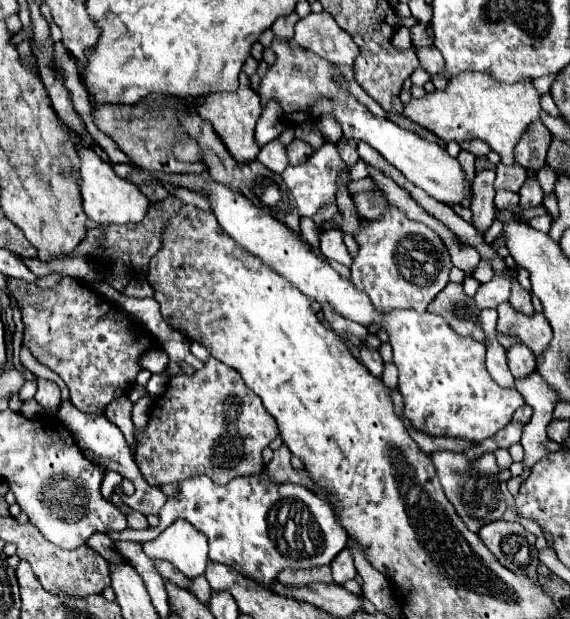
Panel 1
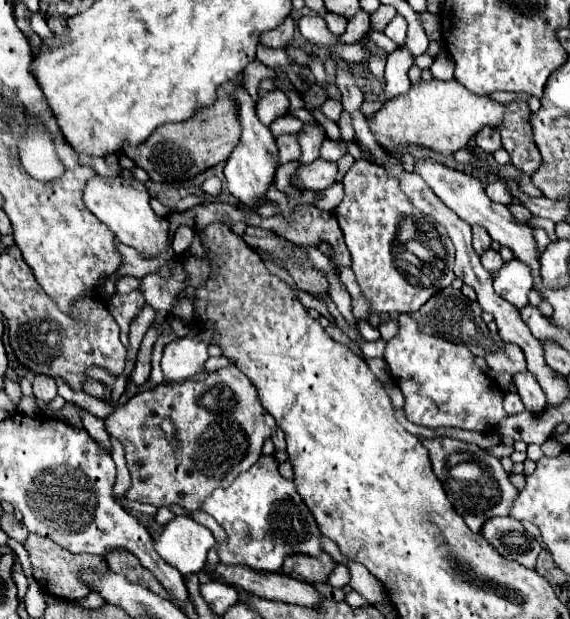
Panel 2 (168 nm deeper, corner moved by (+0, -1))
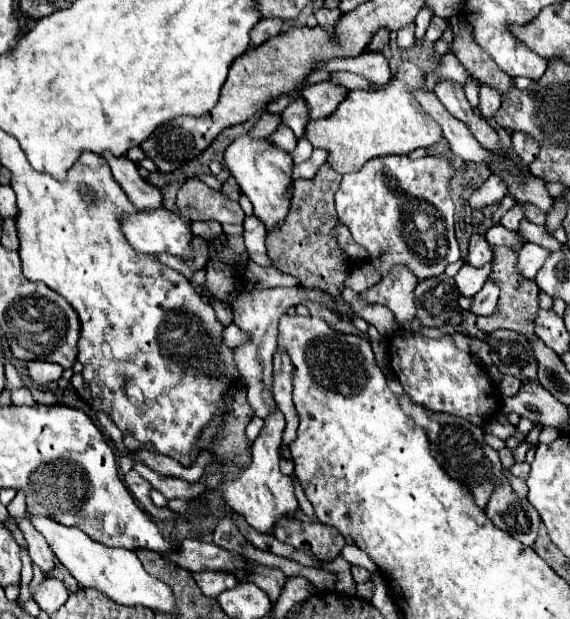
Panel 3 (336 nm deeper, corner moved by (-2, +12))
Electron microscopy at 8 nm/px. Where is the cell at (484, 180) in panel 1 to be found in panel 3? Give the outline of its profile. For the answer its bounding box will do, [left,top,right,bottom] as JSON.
[469,231,493,267]

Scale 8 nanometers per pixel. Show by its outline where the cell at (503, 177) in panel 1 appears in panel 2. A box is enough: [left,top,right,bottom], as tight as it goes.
[485,180,513,204]

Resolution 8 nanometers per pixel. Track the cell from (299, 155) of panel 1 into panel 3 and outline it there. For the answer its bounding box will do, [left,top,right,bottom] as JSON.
[301,81,347,121]

